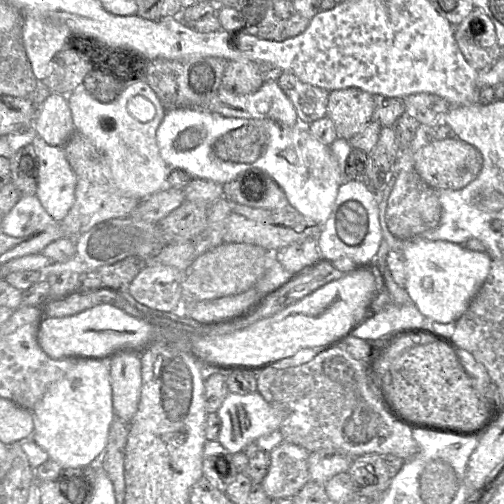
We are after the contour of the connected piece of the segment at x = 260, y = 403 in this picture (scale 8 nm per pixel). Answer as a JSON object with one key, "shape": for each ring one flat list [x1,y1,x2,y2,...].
{"shape":[[258,391,247,395,228,392,217,414,221,420,217,441,231,454,235,454,242,452,246,445,256,442,258,438,279,430,288,415,288,409,280,409,268,403]]}

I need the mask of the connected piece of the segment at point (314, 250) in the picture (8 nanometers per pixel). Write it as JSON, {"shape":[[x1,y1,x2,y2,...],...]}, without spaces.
{"shape":[[307,238,272,254,293,276,321,259,317,238]]}

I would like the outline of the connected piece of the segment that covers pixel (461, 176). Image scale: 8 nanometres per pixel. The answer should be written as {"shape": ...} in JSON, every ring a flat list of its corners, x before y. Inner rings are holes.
{"shape":[[455,137,433,140,413,152,413,162,421,179,433,189,459,190,477,178,482,169,483,158,474,146]]}

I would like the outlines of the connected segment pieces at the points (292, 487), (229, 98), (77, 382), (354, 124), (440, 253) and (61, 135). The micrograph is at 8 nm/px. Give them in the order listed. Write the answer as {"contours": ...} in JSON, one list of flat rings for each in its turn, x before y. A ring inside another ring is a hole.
{"contours":[[[283,441,269,452,270,467,262,481,266,494,272,499,294,498,294,496,310,481,308,458,310,452,303,447]],[[277,81,263,82,261,87,251,94,236,94,220,87,206,104,195,109,225,117,271,119,284,126,300,123,291,100]],[[91,360,72,363,66,374,48,388,31,412,34,430,30,439,47,452,49,459,57,462,63,469,84,468,97,463,106,449,110,426,115,416,107,363]],[[350,87,329,91,327,116,333,121,339,137,349,140,352,136,363,130,372,120,374,114,374,95]],[[419,239,402,249,406,279,404,288,418,310,432,322,456,322,489,274,492,259,487,252,470,251,448,241]],[[51,93,38,107,34,128,48,145,63,147,76,132,67,96]]]}

